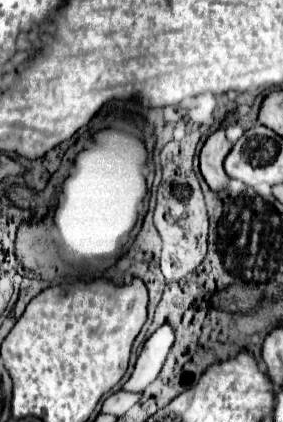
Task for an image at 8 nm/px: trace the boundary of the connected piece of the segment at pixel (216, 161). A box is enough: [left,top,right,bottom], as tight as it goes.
[201,130,231,192]

